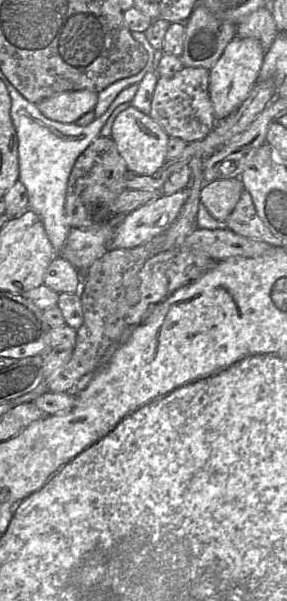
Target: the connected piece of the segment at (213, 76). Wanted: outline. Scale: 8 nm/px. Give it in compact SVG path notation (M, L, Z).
M234 37L226 46L216 64L209 70L209 94L214 108L215 124L235 112L247 99L258 81L266 51L252 38Z

